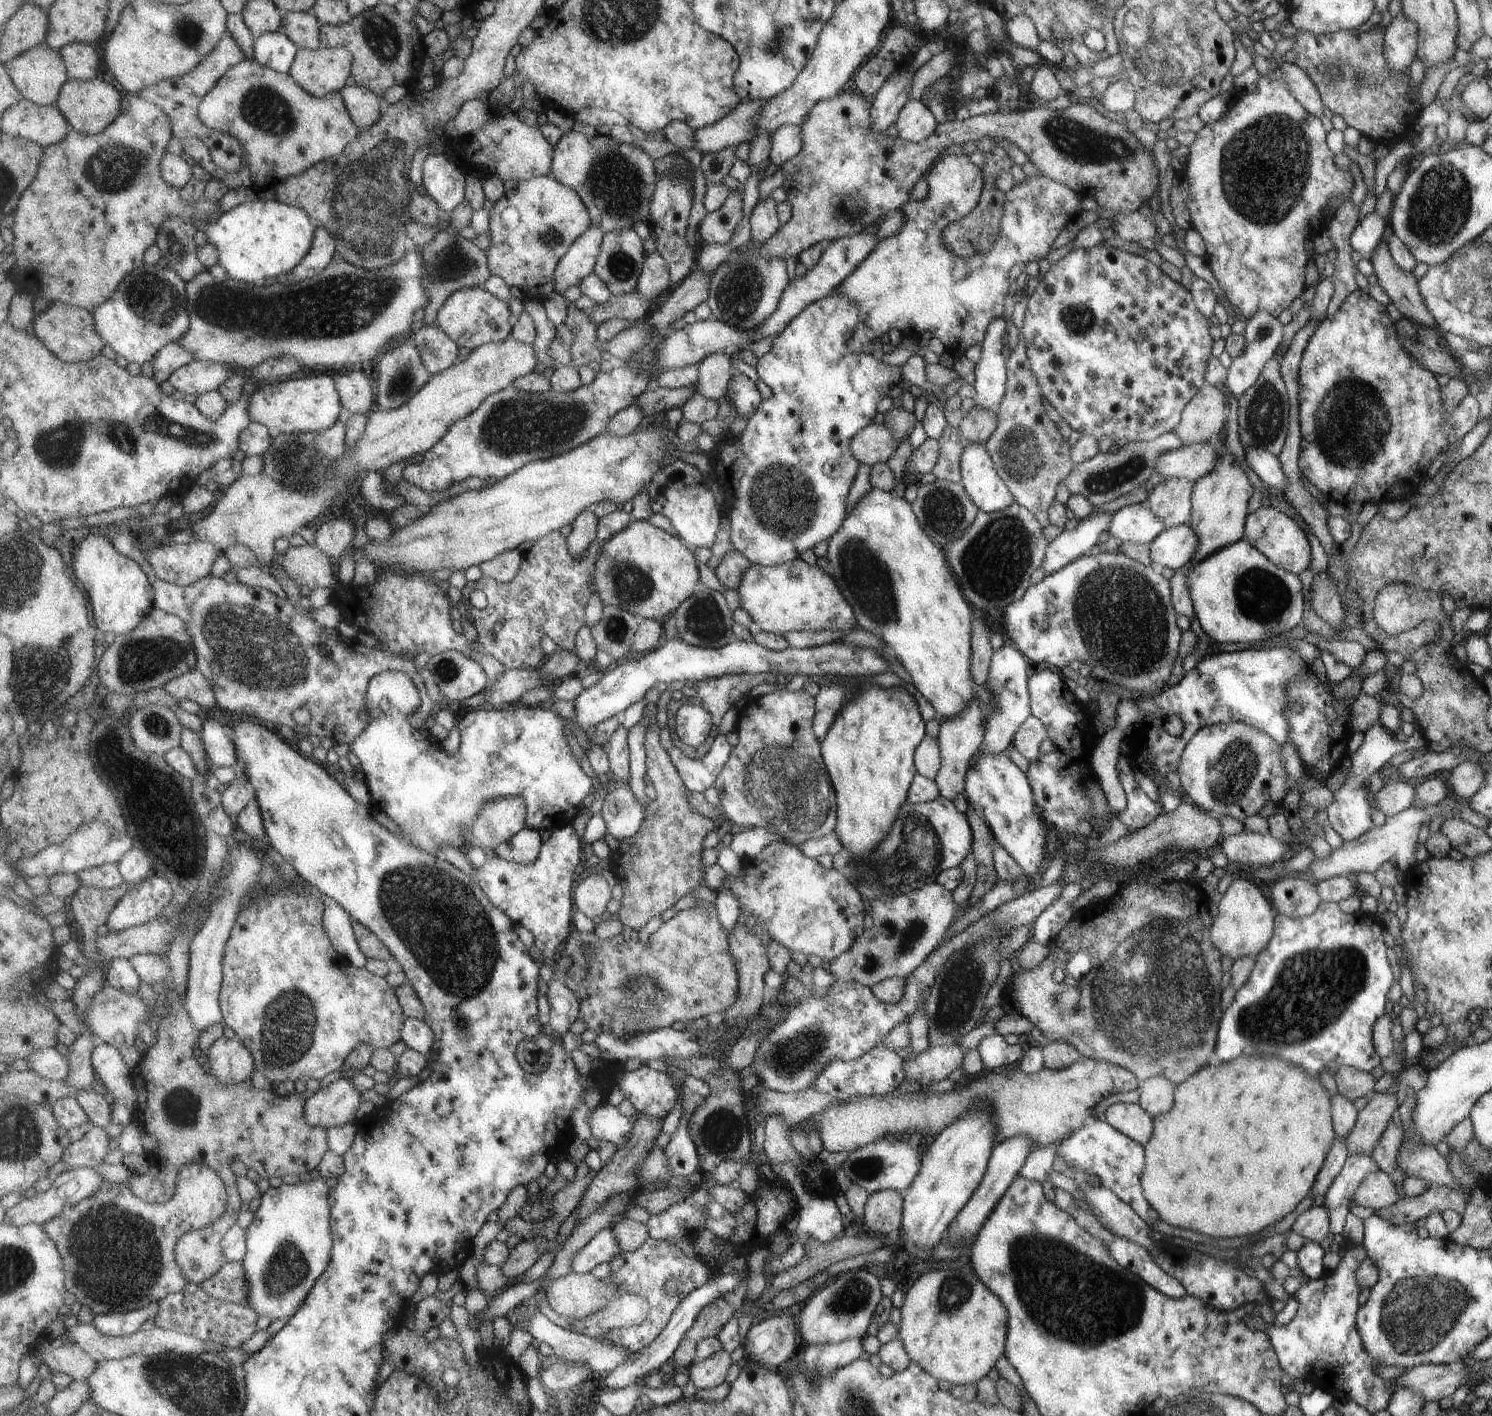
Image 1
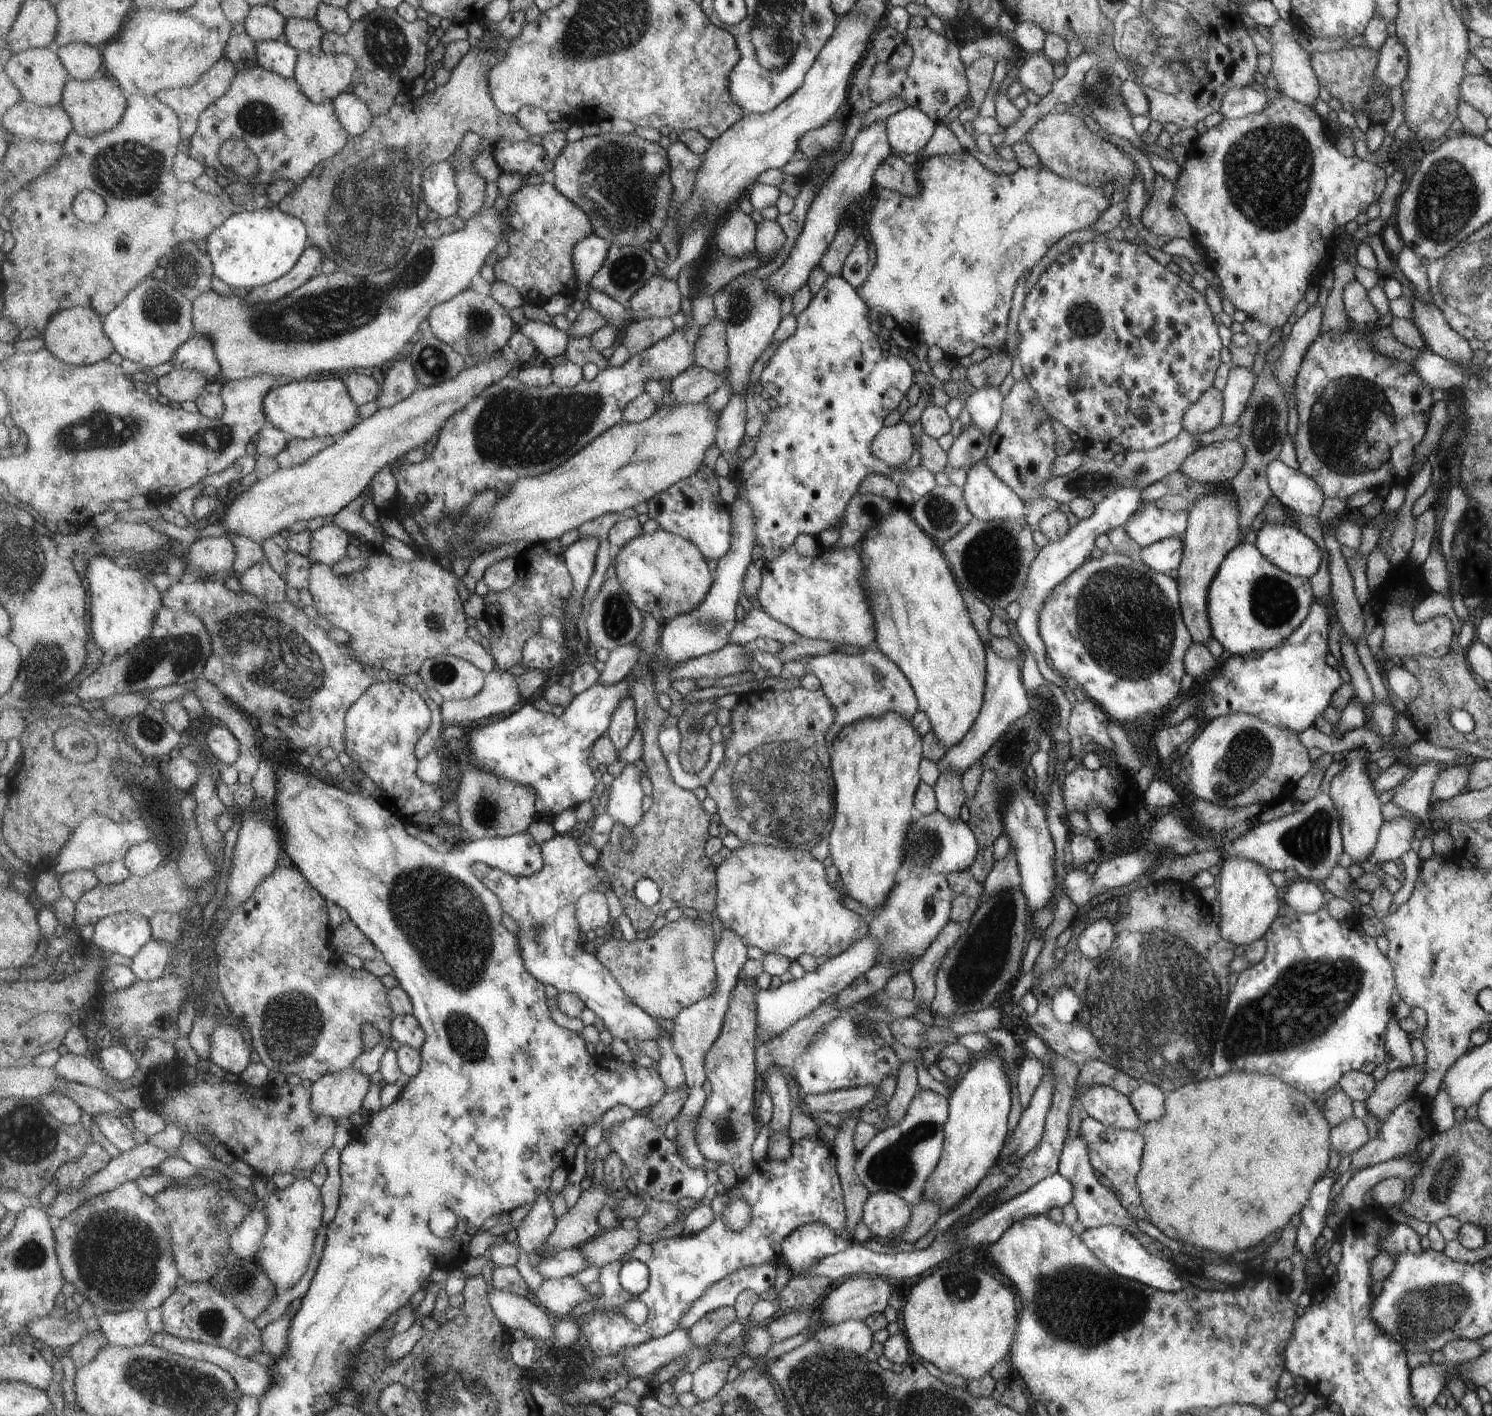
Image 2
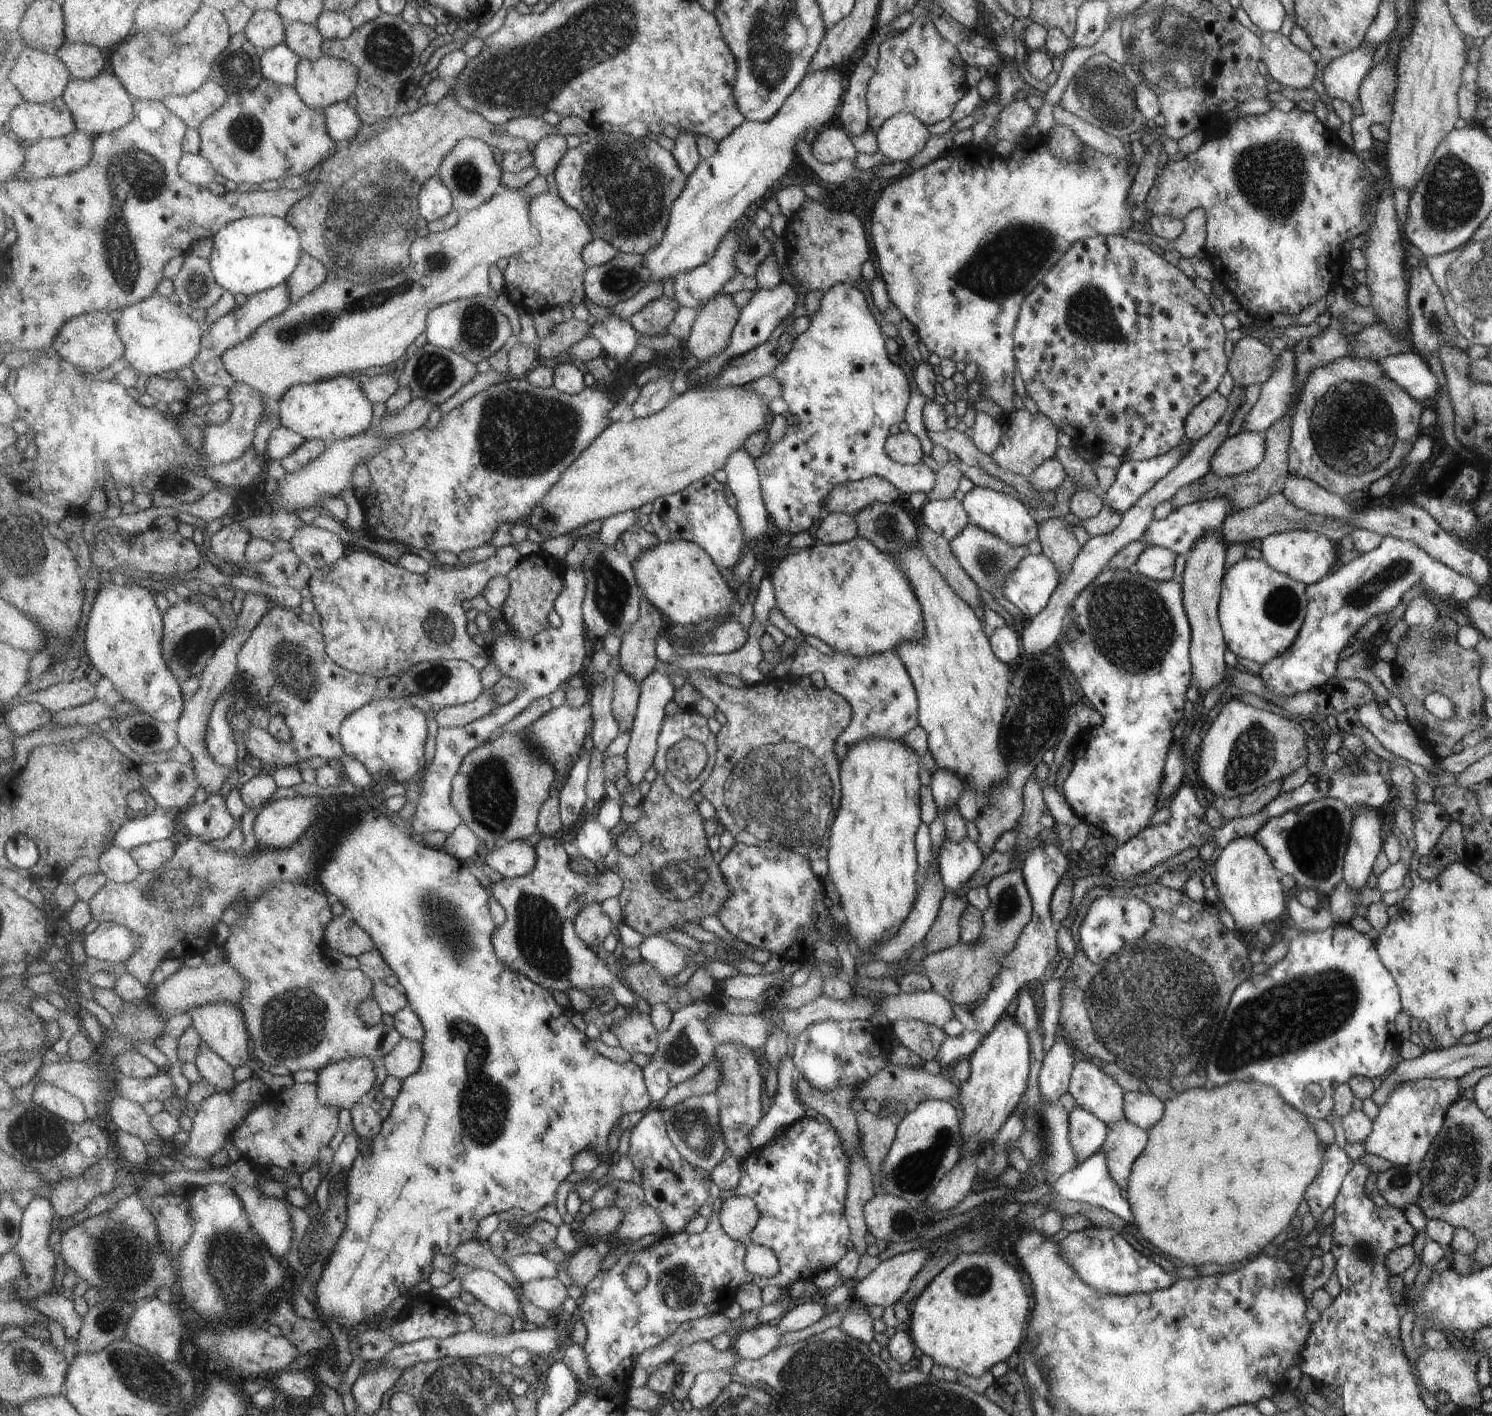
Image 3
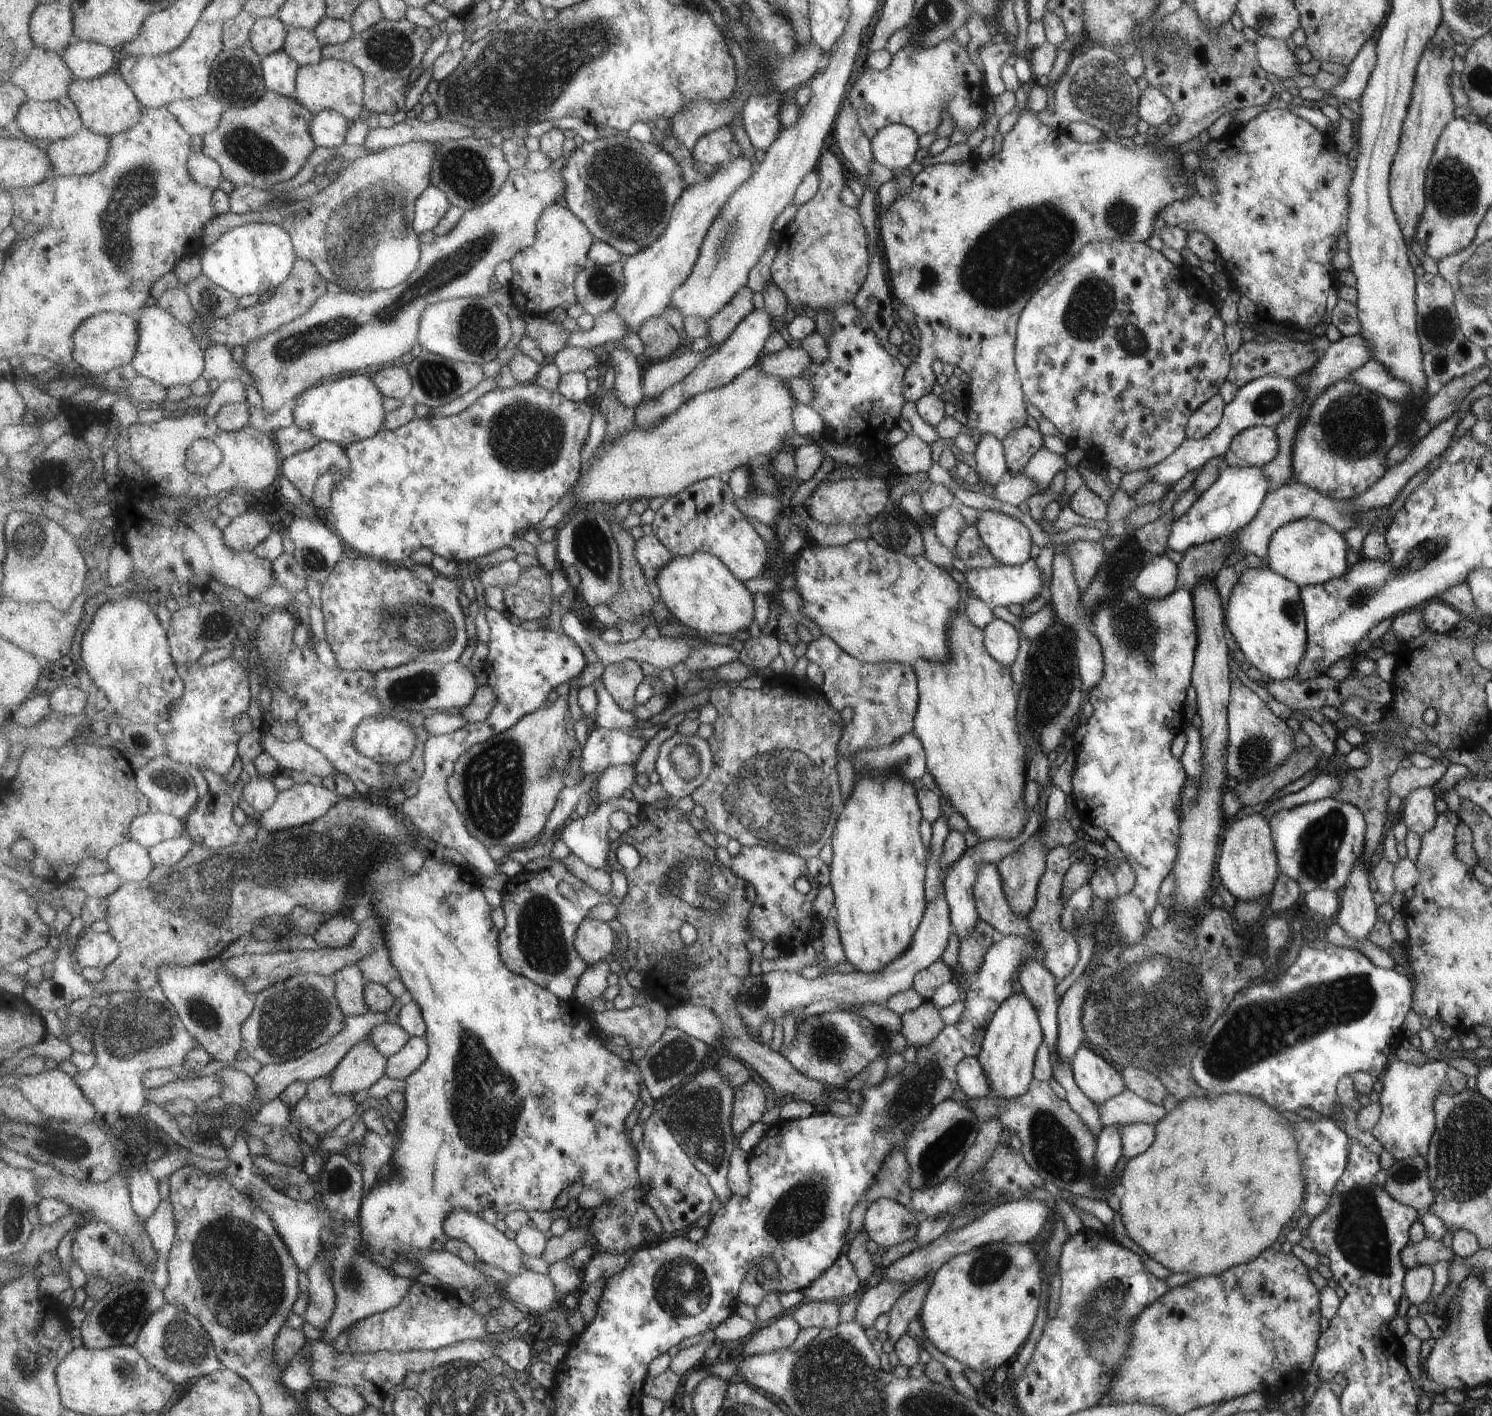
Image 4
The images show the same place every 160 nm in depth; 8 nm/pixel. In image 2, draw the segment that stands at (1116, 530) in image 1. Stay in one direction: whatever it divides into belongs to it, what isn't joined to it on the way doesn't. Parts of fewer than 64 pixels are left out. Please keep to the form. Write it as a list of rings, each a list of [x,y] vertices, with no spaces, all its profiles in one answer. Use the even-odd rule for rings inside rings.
[[[1149,501],[1142,509],[1137,509],[1124,522],[1127,536],[1134,540],[1141,548],[1153,544],[1167,537],[1181,537],[1186,529],[1186,511],[1171,512],[1154,506],[1154,501]]]

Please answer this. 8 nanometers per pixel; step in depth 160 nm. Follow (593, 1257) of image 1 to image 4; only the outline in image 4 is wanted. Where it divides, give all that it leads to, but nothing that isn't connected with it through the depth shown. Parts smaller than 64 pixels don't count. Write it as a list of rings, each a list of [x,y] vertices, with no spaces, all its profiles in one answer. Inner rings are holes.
[[[463,1209],[450,1213],[446,1218],[444,1230],[449,1238],[464,1240],[467,1244],[470,1244],[482,1258],[483,1262],[492,1264],[504,1272],[509,1273],[510,1276],[521,1275],[525,1270],[523,1265],[523,1254],[525,1254],[525,1252],[517,1242],[515,1242],[515,1239],[510,1240],[507,1238],[501,1230],[497,1230],[494,1225],[483,1220],[481,1216],[477,1216],[477,1213]]]

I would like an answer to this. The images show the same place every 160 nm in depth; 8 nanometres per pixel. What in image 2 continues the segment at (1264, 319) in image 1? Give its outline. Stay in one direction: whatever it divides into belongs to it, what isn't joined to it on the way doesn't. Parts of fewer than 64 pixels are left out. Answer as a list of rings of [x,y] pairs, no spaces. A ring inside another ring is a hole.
[[[1232,366],[1226,376],[1226,383],[1222,390],[1222,402],[1224,409],[1222,410],[1221,425],[1230,425],[1238,420],[1239,414],[1246,408],[1248,399],[1251,398],[1250,392],[1254,386],[1254,374],[1250,367]]]

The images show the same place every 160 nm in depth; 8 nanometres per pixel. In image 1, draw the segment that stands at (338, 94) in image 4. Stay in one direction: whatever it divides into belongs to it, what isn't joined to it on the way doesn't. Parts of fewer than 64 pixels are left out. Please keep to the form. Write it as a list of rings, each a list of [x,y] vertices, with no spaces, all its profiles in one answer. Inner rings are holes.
[[[346,46],[321,47],[315,49],[298,49],[298,53],[291,67],[291,76],[305,89],[308,93],[316,97],[323,98],[329,93],[341,91],[347,84],[349,76],[352,75],[354,65],[354,54]]]

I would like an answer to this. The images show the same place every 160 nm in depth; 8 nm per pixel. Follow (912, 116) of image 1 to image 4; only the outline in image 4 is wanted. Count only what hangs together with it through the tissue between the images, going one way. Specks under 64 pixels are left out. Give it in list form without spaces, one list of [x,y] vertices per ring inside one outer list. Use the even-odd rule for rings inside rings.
[[[891,123],[870,138],[873,159],[887,168],[905,168],[914,161],[918,135],[911,127]]]

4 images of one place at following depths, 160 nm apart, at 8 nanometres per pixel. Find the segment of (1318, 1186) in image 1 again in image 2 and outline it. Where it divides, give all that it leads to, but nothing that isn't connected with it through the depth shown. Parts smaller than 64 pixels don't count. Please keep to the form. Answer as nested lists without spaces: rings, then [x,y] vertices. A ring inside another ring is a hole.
[[[1354,1116],[1342,1120],[1336,1127],[1330,1127],[1330,1148],[1335,1150],[1340,1159],[1345,1155],[1350,1155],[1357,1147],[1365,1144],[1367,1139],[1365,1124]]]

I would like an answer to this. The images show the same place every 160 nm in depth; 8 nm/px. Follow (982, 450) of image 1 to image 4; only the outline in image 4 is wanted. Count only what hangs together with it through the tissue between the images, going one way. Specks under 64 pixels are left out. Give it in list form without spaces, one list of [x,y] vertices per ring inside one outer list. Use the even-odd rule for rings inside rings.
[[[976,510],[978,517],[974,525],[978,529],[979,536],[990,553],[996,558],[995,564],[1017,566],[1029,558],[1029,546],[1031,546],[1031,536],[1029,530],[1007,514],[999,511]]]

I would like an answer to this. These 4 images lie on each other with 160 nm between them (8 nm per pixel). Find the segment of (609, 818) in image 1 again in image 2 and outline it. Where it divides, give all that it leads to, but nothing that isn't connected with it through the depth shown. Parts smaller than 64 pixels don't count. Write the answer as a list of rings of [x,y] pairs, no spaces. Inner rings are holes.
[[[628,763],[621,776],[614,779],[606,810],[617,823],[625,823],[630,829],[644,817],[643,786],[641,770],[635,764]]]

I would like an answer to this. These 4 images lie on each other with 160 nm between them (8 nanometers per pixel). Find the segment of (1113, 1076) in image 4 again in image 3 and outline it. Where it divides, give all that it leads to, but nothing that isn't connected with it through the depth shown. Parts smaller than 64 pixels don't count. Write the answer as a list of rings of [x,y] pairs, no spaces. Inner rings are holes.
[[[1091,1061],[1075,1062],[1070,1072],[1068,1092],[1084,1111],[1095,1115],[1107,1127],[1111,1123],[1125,1120],[1123,1108],[1124,1091],[1115,1078],[1104,1072]]]

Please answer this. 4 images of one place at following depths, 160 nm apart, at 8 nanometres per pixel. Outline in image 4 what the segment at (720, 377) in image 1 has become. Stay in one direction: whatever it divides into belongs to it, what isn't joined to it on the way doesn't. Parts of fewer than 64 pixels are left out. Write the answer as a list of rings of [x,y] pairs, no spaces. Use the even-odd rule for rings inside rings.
[[[746,286],[739,289],[718,313],[708,318],[711,345],[720,347],[731,336],[735,325],[753,310],[752,294]]]

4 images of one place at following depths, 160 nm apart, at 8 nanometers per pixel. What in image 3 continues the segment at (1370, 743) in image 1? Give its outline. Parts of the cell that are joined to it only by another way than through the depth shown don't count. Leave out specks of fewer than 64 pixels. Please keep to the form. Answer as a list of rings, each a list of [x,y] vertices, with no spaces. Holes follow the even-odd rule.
[[[1362,806],[1352,818],[1349,844],[1342,858],[1342,878],[1349,888],[1357,890],[1365,885],[1373,860],[1381,849],[1379,818],[1375,809]]]

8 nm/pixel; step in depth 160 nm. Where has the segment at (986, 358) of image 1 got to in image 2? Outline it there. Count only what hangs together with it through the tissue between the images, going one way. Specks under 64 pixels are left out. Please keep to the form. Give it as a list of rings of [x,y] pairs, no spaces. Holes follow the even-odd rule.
[[[985,384],[973,391],[964,402],[970,422],[988,438],[1001,414],[1002,396],[998,387]]]

